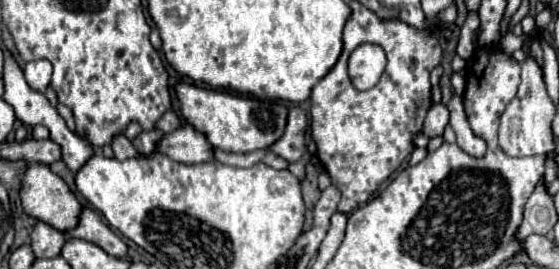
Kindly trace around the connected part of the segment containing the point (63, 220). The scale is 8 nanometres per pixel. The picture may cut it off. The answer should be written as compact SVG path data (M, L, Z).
M28 164L28 170L22 178L20 198L22 198L22 208L28 216L50 224L60 232L70 232L74 230L74 226L78 226L78 214L82 212L82 204L70 192L66 182L60 176L56 176L46 164Z

